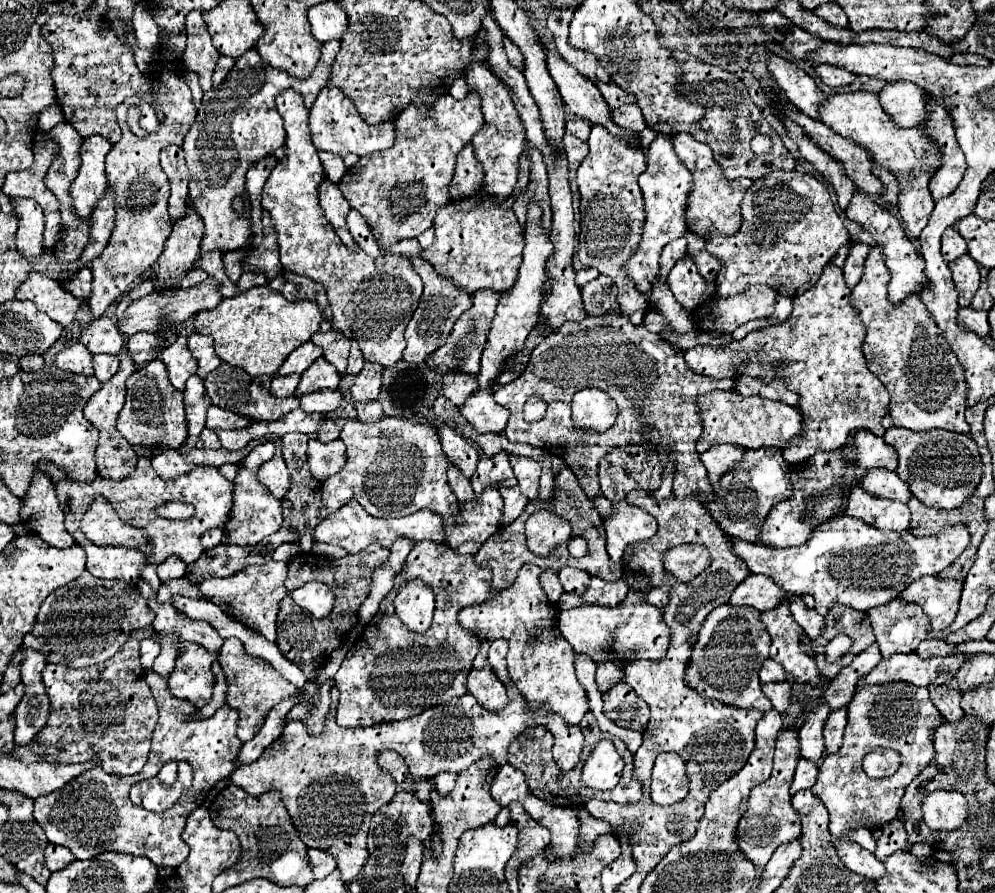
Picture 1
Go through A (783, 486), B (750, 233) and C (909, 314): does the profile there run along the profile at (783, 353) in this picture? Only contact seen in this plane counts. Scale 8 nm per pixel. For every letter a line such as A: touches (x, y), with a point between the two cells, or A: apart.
A: touches (783, 457)
B: touches (814, 283)
C: touches (863, 352)

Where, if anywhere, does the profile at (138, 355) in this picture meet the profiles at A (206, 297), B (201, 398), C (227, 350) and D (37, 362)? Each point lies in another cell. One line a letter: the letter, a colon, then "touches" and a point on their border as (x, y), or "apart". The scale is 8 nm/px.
A: touches (141, 331)
B: apart
C: apart
D: apart

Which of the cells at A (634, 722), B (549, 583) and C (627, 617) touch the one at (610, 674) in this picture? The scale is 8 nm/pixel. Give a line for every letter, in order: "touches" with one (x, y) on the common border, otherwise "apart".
A: touches (613, 685)
B: apart
C: touches (611, 661)

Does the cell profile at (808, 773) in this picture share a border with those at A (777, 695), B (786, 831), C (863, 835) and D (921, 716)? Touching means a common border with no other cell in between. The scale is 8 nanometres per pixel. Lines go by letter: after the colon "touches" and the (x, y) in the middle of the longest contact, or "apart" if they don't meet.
A: apart
B: touches (792, 777)
C: apart
D: touches (816, 778)

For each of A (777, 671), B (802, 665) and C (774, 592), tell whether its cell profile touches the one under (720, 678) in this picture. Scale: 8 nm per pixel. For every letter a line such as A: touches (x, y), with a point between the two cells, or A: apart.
A: touches (759, 669)
B: touches (767, 633)
C: touches (744, 606)

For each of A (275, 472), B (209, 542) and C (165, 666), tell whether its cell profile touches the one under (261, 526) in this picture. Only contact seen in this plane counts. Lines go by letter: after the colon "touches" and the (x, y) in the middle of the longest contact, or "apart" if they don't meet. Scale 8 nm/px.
A: touches (262, 465)
B: touches (222, 534)
C: apart

